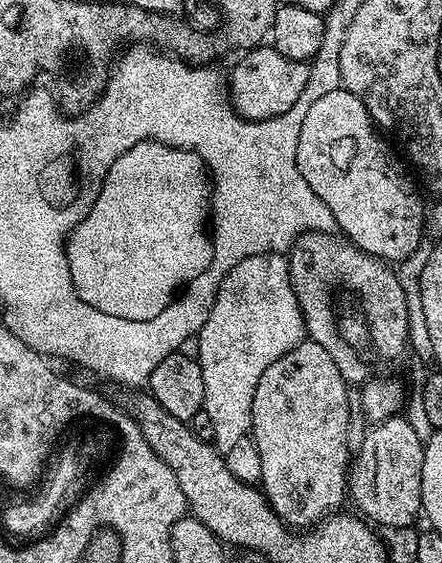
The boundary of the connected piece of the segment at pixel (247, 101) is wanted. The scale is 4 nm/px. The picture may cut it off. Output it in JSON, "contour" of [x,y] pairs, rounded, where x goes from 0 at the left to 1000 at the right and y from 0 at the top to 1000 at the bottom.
{"contour":[[[588,78],[552,96],[559,98],[525,121],[523,139],[518,131],[518,172],[532,197],[561,217],[609,213],[636,206],[636,199],[654,199],[699,146],[701,115],[636,99],[613,78]]]}

